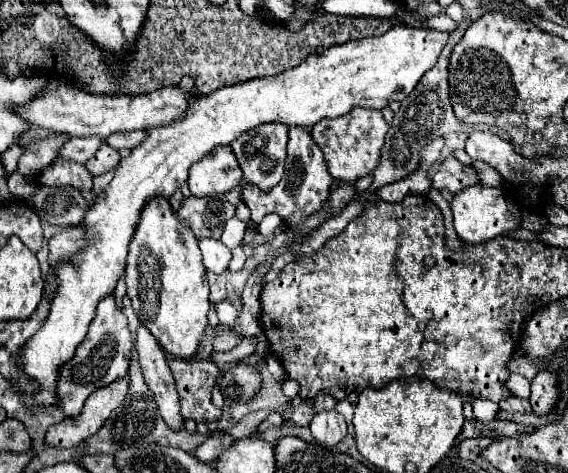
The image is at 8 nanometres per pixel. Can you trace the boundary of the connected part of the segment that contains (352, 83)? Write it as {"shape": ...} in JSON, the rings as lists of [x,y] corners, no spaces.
{"shape":[[[394,26],[382,36],[372,36],[372,38],[362,38],[362,40],[350,40],[346,44],[334,46],[324,50],[322,54],[308,56],[302,64],[296,68],[282,72],[278,76],[268,76],[268,78],[254,78],[246,80],[242,84],[232,84],[226,88],[218,88],[212,94],[198,96],[196,100],[190,102],[188,116],[180,122],[174,122],[170,126],[162,128],[150,128],[148,138],[132,150],[132,154],[122,160],[116,168],[114,180],[108,184],[104,198],[96,198],[92,204],[90,212],[86,214],[84,226],[88,228],[88,240],[90,246],[84,248],[70,264],[62,264],[58,268],[58,296],[52,300],[50,316],[44,322],[44,326],[26,342],[22,348],[22,358],[20,366],[22,370],[36,378],[42,386],[42,392],[34,394],[32,398],[24,396],[24,402],[28,406],[46,406],[54,408],[54,382],[58,376],[58,368],[68,362],[74,356],[76,346],[84,340],[88,332],[88,324],[94,318],[96,304],[114,292],[118,278],[124,274],[124,264],[126,264],[126,254],[128,254],[128,242],[134,234],[134,228],[138,224],[138,212],[146,204],[146,200],[154,196],[164,196],[170,198],[188,178],[188,170],[194,162],[198,162],[202,156],[210,154],[216,146],[220,144],[230,144],[236,140],[242,132],[256,128],[264,122],[284,122],[288,126],[314,126],[322,118],[336,118],[344,116],[352,108],[364,106],[364,108],[386,108],[386,102],[402,102],[418,84],[418,80],[428,72],[436,60],[438,54],[442,52],[444,44],[448,40],[448,32],[432,32],[426,26],[414,28],[414,26]]]}

